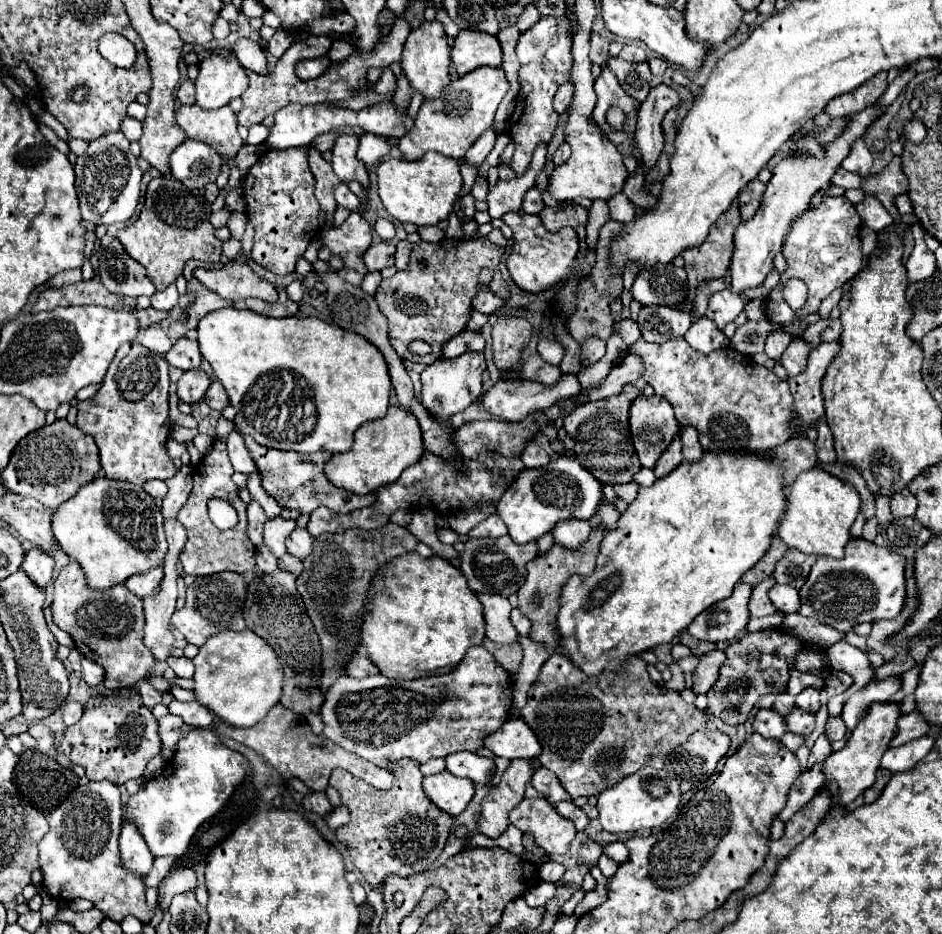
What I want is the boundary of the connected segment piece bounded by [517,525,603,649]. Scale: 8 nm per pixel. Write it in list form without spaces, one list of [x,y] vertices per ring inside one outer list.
[[[603,525],[595,527],[591,531],[591,537],[583,543],[583,547],[579,549],[563,549],[561,545],[553,545],[547,553],[537,555],[533,561],[527,563],[527,581],[523,583],[523,587],[519,589],[519,611],[533,623],[531,627],[531,637],[551,649],[557,647],[559,643],[559,635],[555,631],[555,619],[557,619],[557,611],[559,611],[559,597],[561,597],[561,589],[563,585],[569,581],[571,575],[583,575],[589,577],[593,573],[595,567],[595,559],[599,553],[599,545],[603,539]]]

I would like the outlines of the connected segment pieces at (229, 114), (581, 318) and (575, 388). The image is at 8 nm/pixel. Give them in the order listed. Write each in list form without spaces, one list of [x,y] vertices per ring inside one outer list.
[[[181,105],[177,123],[189,139],[211,145],[223,159],[233,159],[243,147],[243,139],[237,133],[235,113],[229,105],[215,111],[205,111],[199,105]]]
[[[607,221],[607,223],[603,225],[601,235],[599,235],[599,241],[597,241],[597,249],[595,249],[595,253],[597,253],[597,263],[595,263],[595,267],[593,267],[593,271],[591,271],[593,283],[587,283],[587,285],[579,283],[579,287],[577,287],[579,305],[577,305],[577,311],[569,317],[569,323],[567,323],[567,327],[569,327],[569,331],[571,331],[571,337],[575,337],[577,343],[583,343],[583,339],[587,339],[587,337],[591,337],[591,335],[601,337],[601,339],[609,339],[609,337],[613,335],[613,321],[615,321],[615,317],[613,317],[613,313],[611,313],[609,303],[611,303],[613,299],[619,299],[619,297],[621,297],[621,293],[623,293],[623,281],[621,281],[619,275],[613,275],[613,271],[609,269],[607,249],[609,249],[609,241],[615,237],[617,229],[621,229],[621,223],[617,223],[617,221]]]
[[[565,373],[555,385],[543,385],[535,383],[529,379],[509,379],[509,381],[499,381],[495,383],[485,395],[483,395],[483,407],[497,419],[503,421],[521,421],[533,411],[543,411],[551,405],[555,405],[563,397],[573,397],[581,391],[581,383],[575,373]]]

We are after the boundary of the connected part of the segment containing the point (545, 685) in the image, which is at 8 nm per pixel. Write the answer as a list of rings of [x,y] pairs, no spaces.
[[[553,653],[541,667],[539,677],[529,689],[529,701],[521,709],[523,721],[535,731],[543,753],[539,757],[541,765],[553,771],[567,793],[575,797],[599,795],[603,789],[617,785],[623,777],[637,773],[641,767],[665,767],[665,757],[695,731],[707,727],[707,713],[697,709],[695,703],[681,699],[679,691],[667,689],[651,681],[647,673],[647,663],[633,655],[623,665],[623,673],[601,673],[599,677],[587,677],[577,669],[567,657]]]

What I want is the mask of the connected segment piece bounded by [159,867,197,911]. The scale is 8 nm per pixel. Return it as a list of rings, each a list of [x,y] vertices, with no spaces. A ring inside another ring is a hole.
[[[185,867],[185,869],[175,869],[171,871],[159,885],[159,903],[161,909],[165,911],[171,903],[171,897],[175,897],[177,893],[183,891],[193,891],[197,887],[197,873],[193,867]]]

